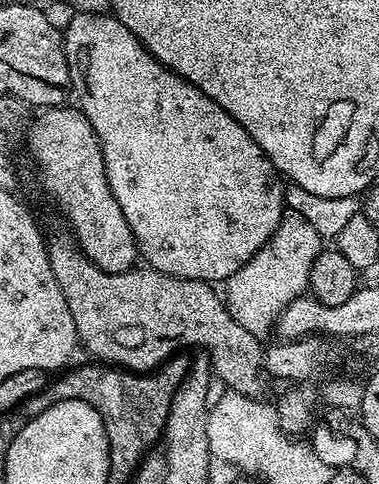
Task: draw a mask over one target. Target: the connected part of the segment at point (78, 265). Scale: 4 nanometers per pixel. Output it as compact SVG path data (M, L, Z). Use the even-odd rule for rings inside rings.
M62 229L63 231L47 231L45 238L47 240L47 256L49 257L49 265L53 269L53 277L57 277L57 285L61 285L61 294L65 297L65 305L69 305L69 313L73 313L73 325L79 334L79 343L88 351L88 356L94 357L96 360L102 361L107 365L114 365L120 369L126 369L136 373L150 373L160 365L167 362L172 355L176 354L180 349L191 349L187 347L199 347L195 349L205 349L206 355L211 359L211 370L224 384L224 388L236 391L242 395L252 397L262 396L263 379L265 380L265 368L263 366L263 356L265 347L260 336L249 333L249 329L244 329L242 325L237 325L237 321L233 321L233 317L229 313L226 302L221 298L214 286L200 279L182 279L181 277L173 277L166 275L160 271L153 271L150 267L143 265L138 269L132 269L125 273L105 273L105 269L97 269L97 265L93 265L93 261L89 261L89 257L85 257L85 253L79 248L79 243L70 230Z

